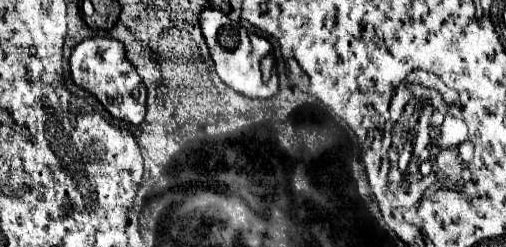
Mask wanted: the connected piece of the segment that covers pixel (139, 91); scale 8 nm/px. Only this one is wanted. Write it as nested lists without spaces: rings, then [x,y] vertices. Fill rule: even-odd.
[[[111,37],[85,39],[73,49],[69,63],[71,63],[73,81],[83,89],[91,91],[115,119],[123,119],[131,125],[143,123],[147,115],[147,105],[145,105],[147,89],[139,73],[135,73],[135,67],[129,65],[121,41],[115,41]]]

